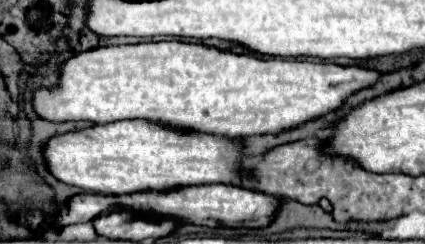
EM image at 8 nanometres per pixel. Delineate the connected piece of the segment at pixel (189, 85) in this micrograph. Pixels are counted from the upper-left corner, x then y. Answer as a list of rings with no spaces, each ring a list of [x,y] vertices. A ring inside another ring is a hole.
[[[146,42],[128,46],[104,46],[64,62],[60,82],[54,90],[38,90],[34,96],[36,112],[54,122],[88,120],[96,124],[148,118],[170,122],[174,128],[214,132],[224,136],[280,134],[298,128],[310,120],[336,112],[350,96],[374,86],[384,74],[360,66],[340,66],[294,58],[256,58],[252,52],[230,52],[196,42]]]

